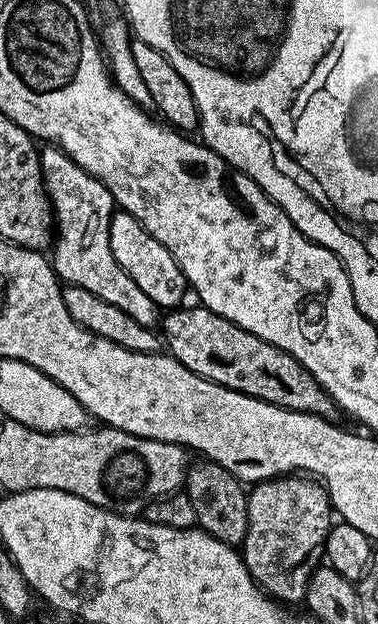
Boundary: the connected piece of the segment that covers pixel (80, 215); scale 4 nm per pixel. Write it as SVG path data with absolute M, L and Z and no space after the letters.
M67 154L50 156L50 162L58 166L41 166L42 180L46 187L46 196L52 207L52 214L58 217L58 239L54 242L52 270L65 285L79 286L108 304L116 304L120 312L132 316L136 324L151 328L160 322L160 308L150 299L116 264L110 247L110 219L116 210L114 198L100 180L96 180L80 164L72 161Z

